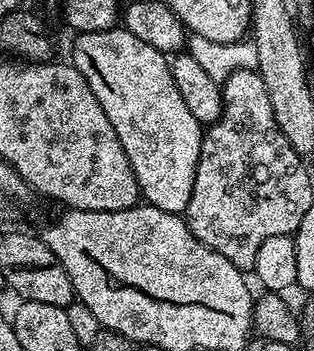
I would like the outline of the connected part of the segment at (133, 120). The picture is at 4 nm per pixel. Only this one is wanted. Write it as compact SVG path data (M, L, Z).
M123 28L76 34L74 40L71 65L82 72L86 84L90 84L90 92L94 92L98 104L102 104L102 112L106 112L110 124L114 124L114 132L118 132L118 140L122 140L122 148L126 148L126 160L130 160L130 168L134 168L143 201L171 214L183 215L190 204L190 192L194 192L204 130L178 92L169 59Z

